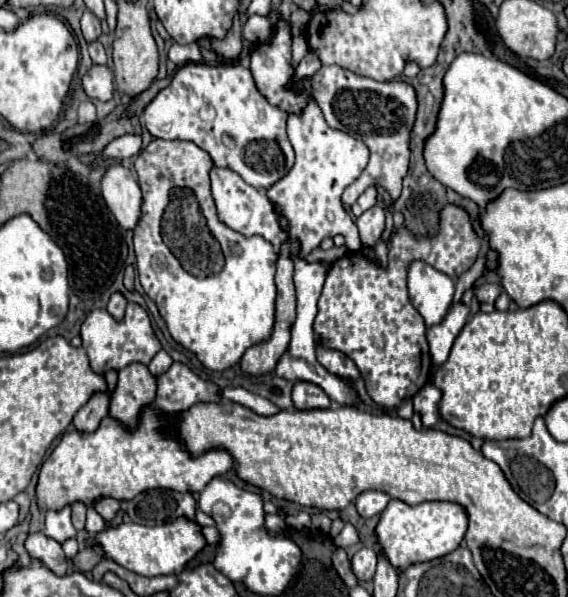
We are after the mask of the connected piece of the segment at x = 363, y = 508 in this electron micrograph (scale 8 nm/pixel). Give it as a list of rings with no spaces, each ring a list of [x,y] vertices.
[[[361,492],[355,498],[355,506],[363,518],[371,518],[371,516],[381,514],[385,510],[385,506],[389,504],[389,500],[391,498],[385,492]]]

